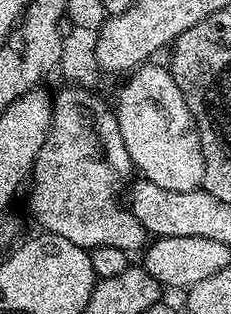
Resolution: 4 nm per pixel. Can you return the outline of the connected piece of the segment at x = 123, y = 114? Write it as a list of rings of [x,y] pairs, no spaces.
[[[146,63],[128,74],[125,86],[117,97],[115,112],[119,131],[123,135],[123,143],[131,155],[136,172],[144,180],[159,183],[159,187],[167,187],[167,191],[191,191],[203,186],[203,147],[199,139],[199,131],[187,103],[183,99],[183,91],[175,83],[173,74],[164,64]]]

